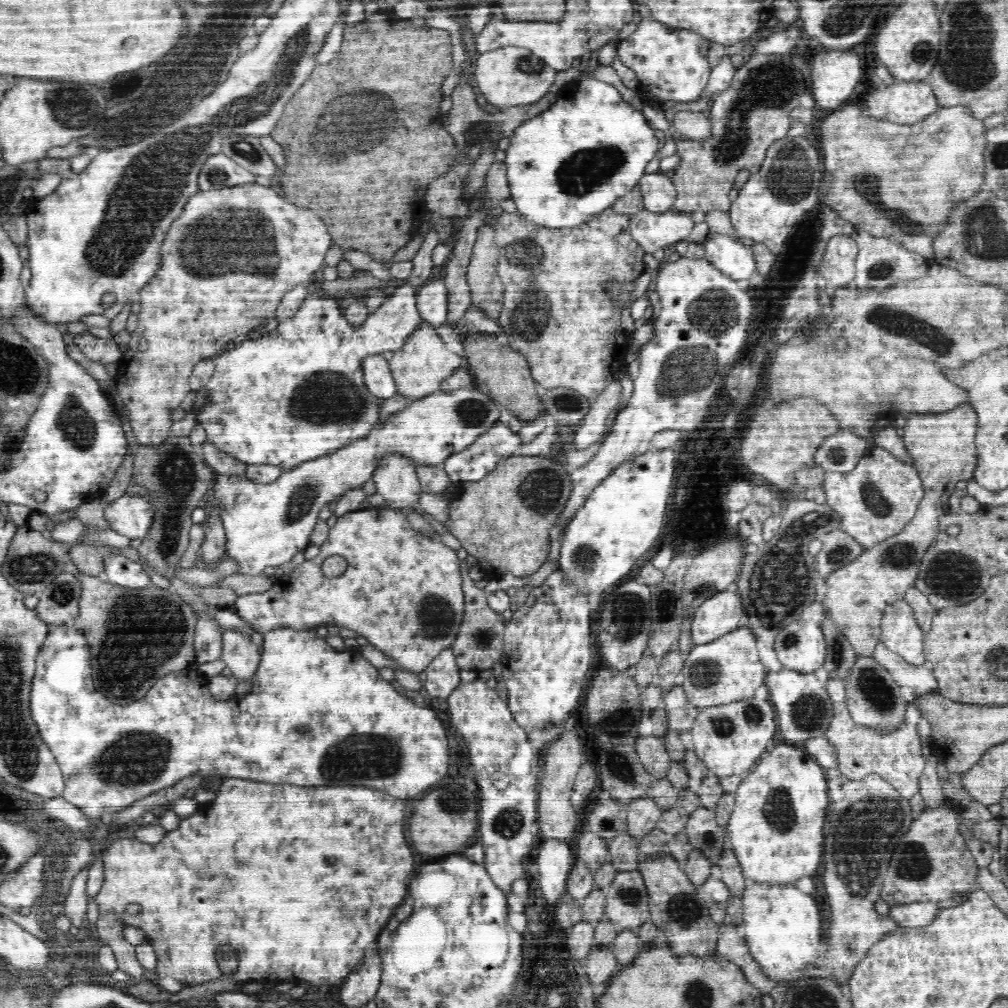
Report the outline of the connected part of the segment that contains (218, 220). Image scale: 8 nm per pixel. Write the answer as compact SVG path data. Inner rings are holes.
M256 183L235 187L221 187L219 191L199 190L188 198L188 202L185 203L180 216L170 224L164 242L161 243L160 268L158 268L157 274L139 293L142 309L138 317L138 326L131 333L128 350L123 352L122 358L116 362L119 370L115 376L118 396L126 410L128 410L127 416L138 444L158 449L164 440L171 436L170 426L172 420L170 420L168 413L172 409L180 407L188 392L192 390L189 380L194 364L206 358L213 358L215 355L228 350L238 336L248 335L252 330L261 329L268 318L275 316L275 310L281 304L285 293L288 293L300 284L307 285L311 281L313 274L322 268L326 253L332 246L331 234L327 231L325 222L315 212L289 203L285 197L270 189L270 186L266 187Z

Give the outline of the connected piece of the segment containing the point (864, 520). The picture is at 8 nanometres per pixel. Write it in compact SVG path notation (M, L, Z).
M872 446L868 452L857 462L854 469L847 473L826 471L822 483L822 490L826 494L826 503L839 514L839 529L852 535L864 549L873 548L879 542L898 534L912 520L920 501L923 500L923 481L919 471L910 463L898 461L894 455L882 447Z

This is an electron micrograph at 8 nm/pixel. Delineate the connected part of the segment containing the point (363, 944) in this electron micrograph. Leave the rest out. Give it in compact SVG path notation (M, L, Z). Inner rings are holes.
M230 778L224 782L222 790L217 793L216 800L210 808L198 808L194 816L182 818L175 830L168 831L158 844L144 844L128 833L120 835L103 852L104 884L100 892L93 898L99 914L124 914L120 916L125 926L135 926L144 930L145 938L156 950L157 965L152 978L174 978L183 986L194 986L203 982L210 982L220 978L220 968L216 962L216 950L224 944L238 952L238 972L234 974L236 980L266 980L266 978L300 978L312 984L340 984L356 966L364 960L366 948L378 938L380 930L386 922L394 916L394 910L402 904L408 894L408 878L414 874L414 854L404 838L404 812L406 800L398 800L386 792L370 790L366 786L316 786L316 788L302 788L290 784L264 784L264 782L248 782L240 778Z

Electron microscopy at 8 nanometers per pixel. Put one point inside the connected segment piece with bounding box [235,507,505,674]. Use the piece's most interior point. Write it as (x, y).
(402, 591)

